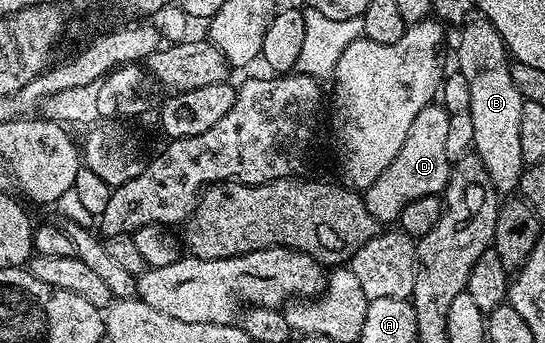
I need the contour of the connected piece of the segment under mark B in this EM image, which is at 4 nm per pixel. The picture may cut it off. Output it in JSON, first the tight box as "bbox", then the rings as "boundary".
{"bbox":[456,18,527,194],"boundary":[[[474,18],[464,25],[460,32],[461,37],[457,40],[456,67],[463,74],[463,78],[467,78],[467,86],[471,89],[468,111],[471,114],[471,127],[475,129],[472,151],[483,162],[483,166],[487,166],[487,174],[491,174],[491,182],[498,194],[516,193],[521,186],[521,174],[527,167],[523,158],[523,146],[519,142],[519,122],[525,101],[521,99],[519,86],[515,86],[509,73],[511,53],[505,47],[499,30],[495,30],[490,20]]]}

